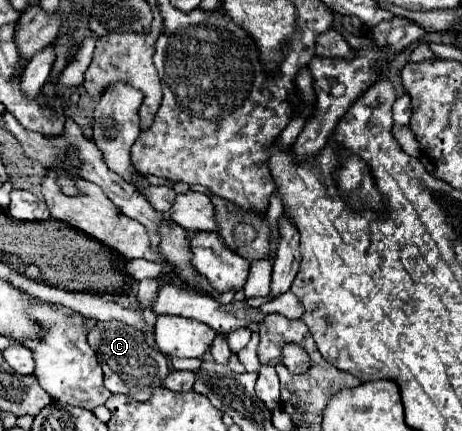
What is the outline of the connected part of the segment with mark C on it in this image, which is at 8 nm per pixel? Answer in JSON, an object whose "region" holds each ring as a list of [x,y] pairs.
{"region":[[[109,320],[109,322],[97,322],[89,332],[87,332],[89,346],[97,352],[99,364],[103,366],[103,382],[105,388],[113,394],[129,394],[135,400],[149,400],[151,398],[151,388],[159,386],[161,380],[169,374],[167,358],[161,352],[155,352],[147,342],[145,336],[137,330],[131,328],[119,320]]]}

